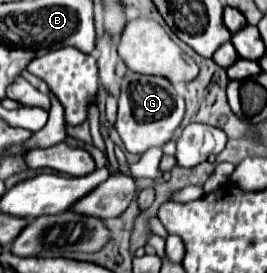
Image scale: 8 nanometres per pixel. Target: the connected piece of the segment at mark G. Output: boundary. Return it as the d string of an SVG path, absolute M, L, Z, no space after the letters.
M127 70L121 78L119 92L119 112L117 112L117 132L131 154L143 154L153 146L163 146L171 140L173 130L181 124L185 114L185 102L175 92L173 84L163 76L145 76Z

